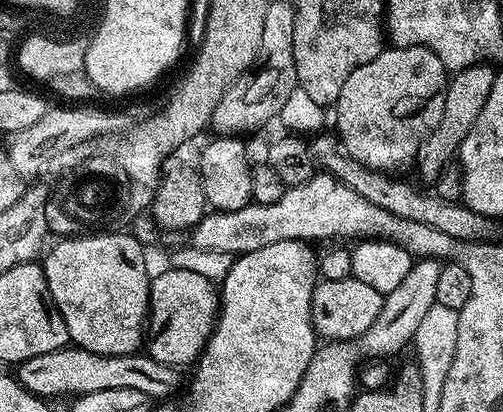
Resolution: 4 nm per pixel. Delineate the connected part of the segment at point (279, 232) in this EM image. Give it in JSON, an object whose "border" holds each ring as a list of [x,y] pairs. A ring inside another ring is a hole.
{"border":[[[327,172],[314,174],[305,184],[287,187],[282,199],[274,204],[258,205],[251,202],[242,209],[205,213],[203,220],[193,227],[192,236],[193,245],[197,248],[228,251],[237,255],[257,251],[258,248],[278,243],[280,240],[298,239],[312,242],[313,239],[324,238],[383,238],[396,242],[417,259],[446,260],[449,259],[446,258],[448,256],[459,257],[462,252],[461,245],[446,235],[446,232],[388,212]]]}

